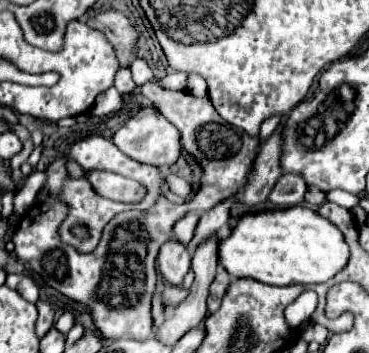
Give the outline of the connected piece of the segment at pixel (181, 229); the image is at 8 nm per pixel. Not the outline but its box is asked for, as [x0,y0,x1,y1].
[172,211,200,243]

